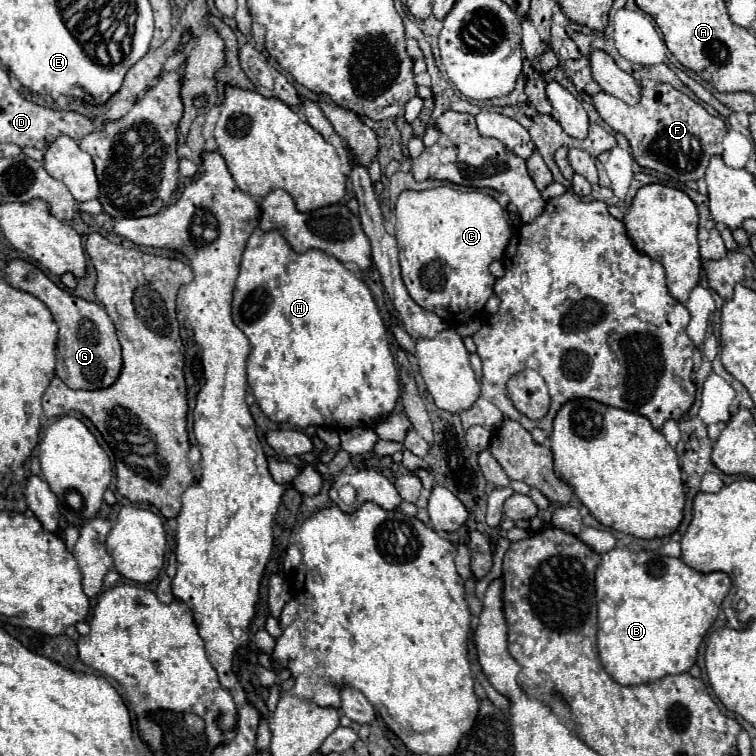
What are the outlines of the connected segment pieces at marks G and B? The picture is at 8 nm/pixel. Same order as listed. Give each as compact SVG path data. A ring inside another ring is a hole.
M14 259L6 265L6 281L12 287L38 297L50 309L60 327L56 345L56 375L70 389L104 389L118 379L122 369L120 343L116 339L116 327L102 305L60 289L42 273L42 269L24 259Z
M614 547L602 555L596 569L596 605L598 605L598 651L606 673L620 685L640 685L690 671L696 663L698 647L718 617L722 599L732 583L724 571L700 573L682 559L654 551L628 551Z

